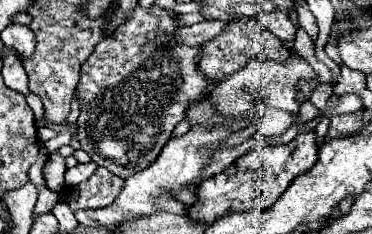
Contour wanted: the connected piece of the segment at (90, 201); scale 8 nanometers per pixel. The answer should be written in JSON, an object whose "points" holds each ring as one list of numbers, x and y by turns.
{"points":[[99,166,89,180,77,186,67,186,63,192,73,212,85,210,85,208,103,208,103,206,109,206,119,196,123,182,125,182,123,178]]}

